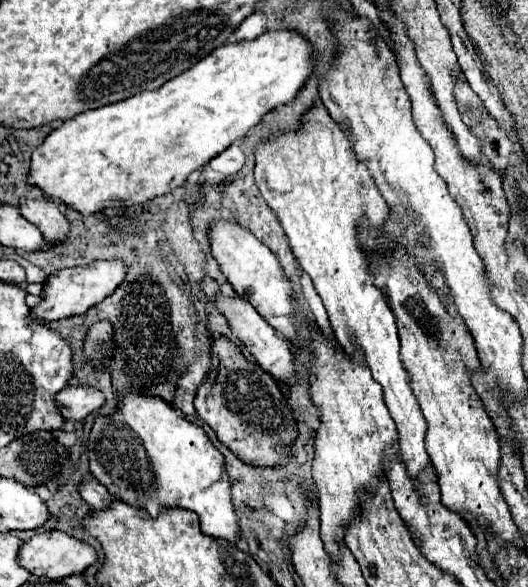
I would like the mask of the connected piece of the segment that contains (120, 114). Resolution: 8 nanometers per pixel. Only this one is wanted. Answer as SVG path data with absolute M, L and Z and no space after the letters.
M275 30L257 36L251 42L237 42L217 48L195 68L181 72L175 80L153 92L141 92L123 102L115 102L75 118L55 128L31 156L29 184L37 186L47 198L71 206L83 216L115 206L135 206L155 196L169 194L181 186L193 170L199 170L213 156L223 152L235 140L241 140L249 128L271 112L277 104L287 104L303 88L313 72L313 46L291 30Z

